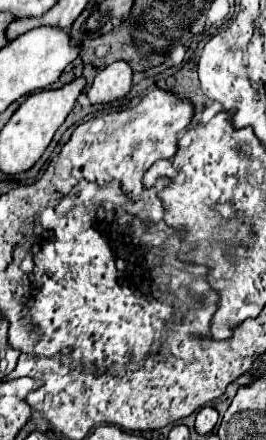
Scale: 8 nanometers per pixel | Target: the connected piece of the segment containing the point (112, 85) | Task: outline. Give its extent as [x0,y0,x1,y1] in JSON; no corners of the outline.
[86,60,132,104]

